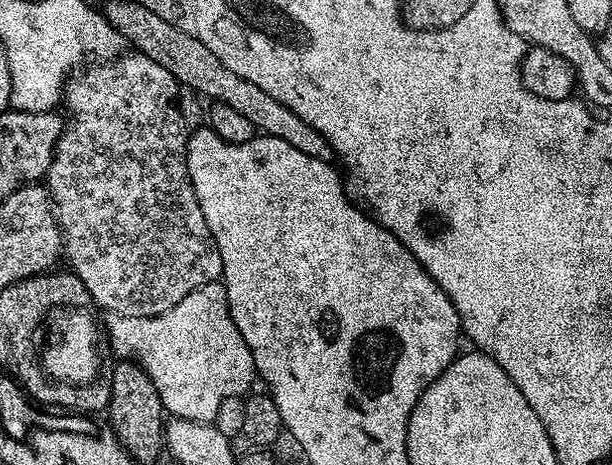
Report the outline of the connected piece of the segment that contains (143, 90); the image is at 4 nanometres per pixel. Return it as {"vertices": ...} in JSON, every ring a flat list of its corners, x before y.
{"vertices":[[137,51,128,53,113,61,91,64,91,69,87,68,81,74,83,77,79,81,67,80,64,90,64,109,66,105,71,117,70,121,68,117,68,127,62,130,62,138,59,139,54,152,54,162,46,172,44,184,49,189,56,206,58,224,62,226,62,235,65,238,64,253,65,256,70,256,69,268,77,273,80,279,84,279,84,287,88,287,90,301,98,304,102,311,137,317,155,317,176,307,176,303,180,303,184,295,192,295,192,291,219,280,222,275,222,256,216,239,204,219,204,211,200,211,200,203,196,199,196,191,188,175,186,162,188,128,186,129,186,121,178,110,178,92,180,92,178,80,172,75,172,71,168,71,168,67,160,67,160,63,148,59,143,53]]}

